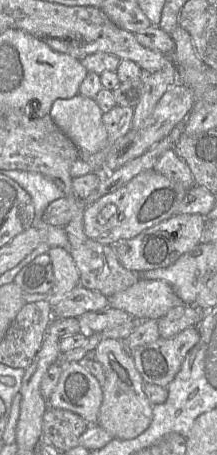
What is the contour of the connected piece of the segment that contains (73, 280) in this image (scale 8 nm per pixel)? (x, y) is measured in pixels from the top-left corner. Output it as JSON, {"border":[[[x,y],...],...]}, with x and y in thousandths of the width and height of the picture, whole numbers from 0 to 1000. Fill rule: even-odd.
{"border":[[[230,543],[217,558],[235,567],[249,631],[230,644],[235,666],[323,644],[369,622],[369,604],[327,558],[286,543]]]}

